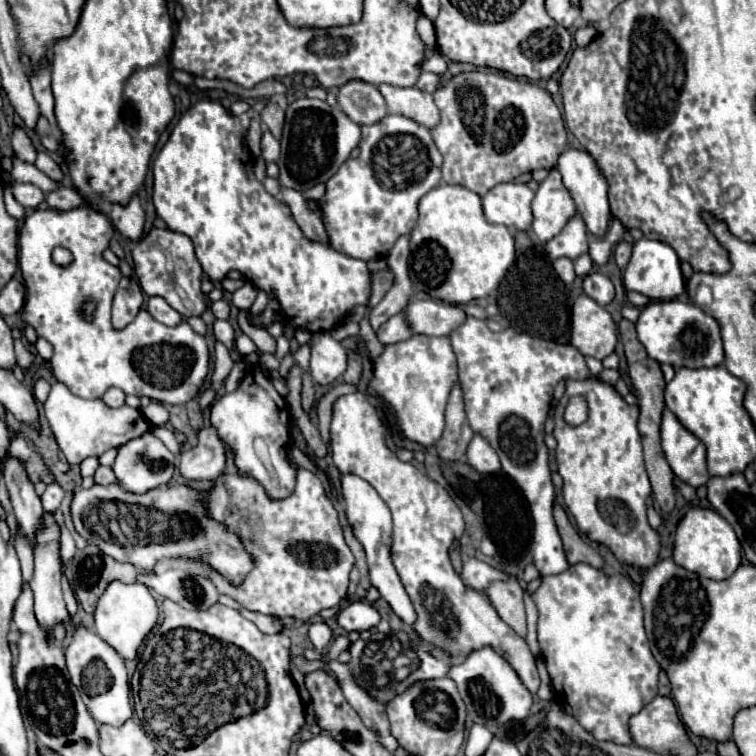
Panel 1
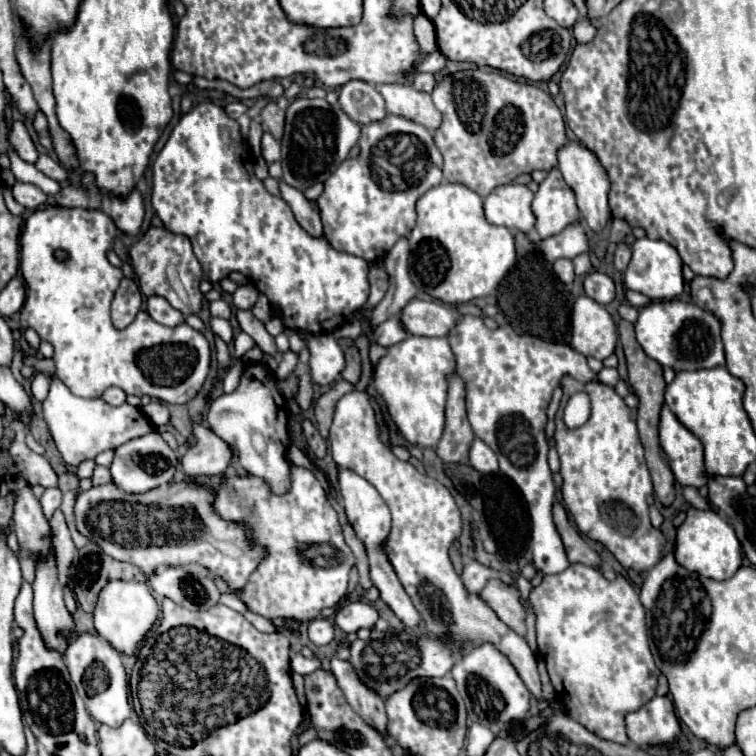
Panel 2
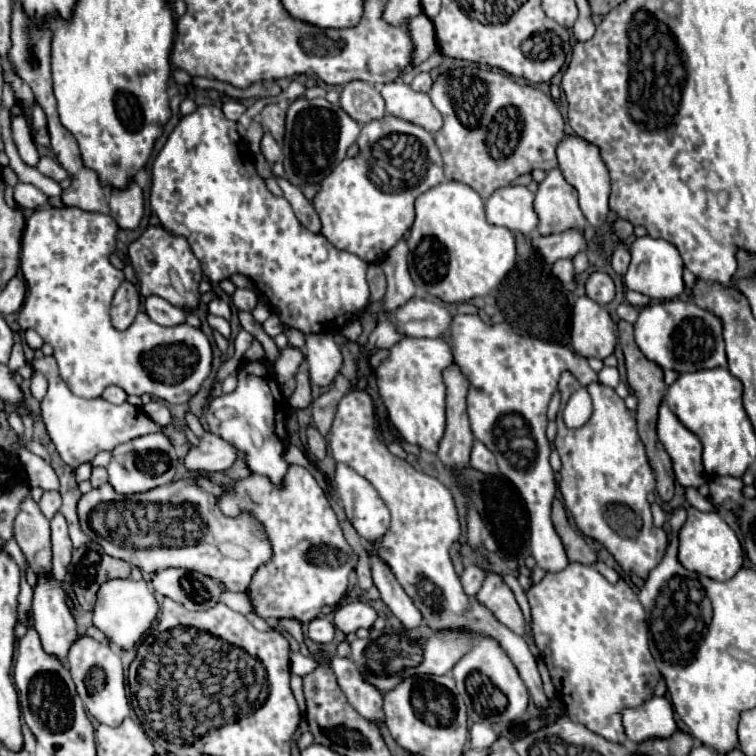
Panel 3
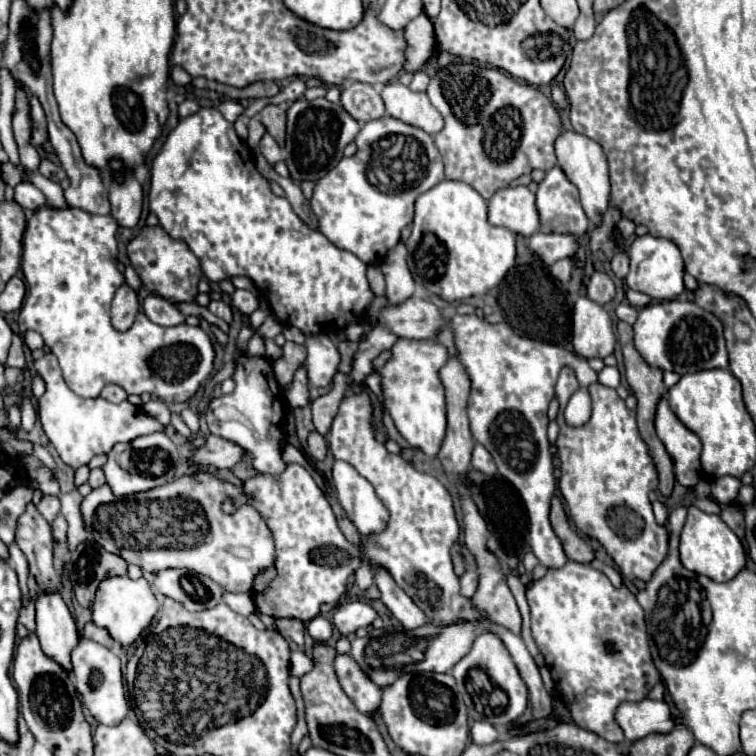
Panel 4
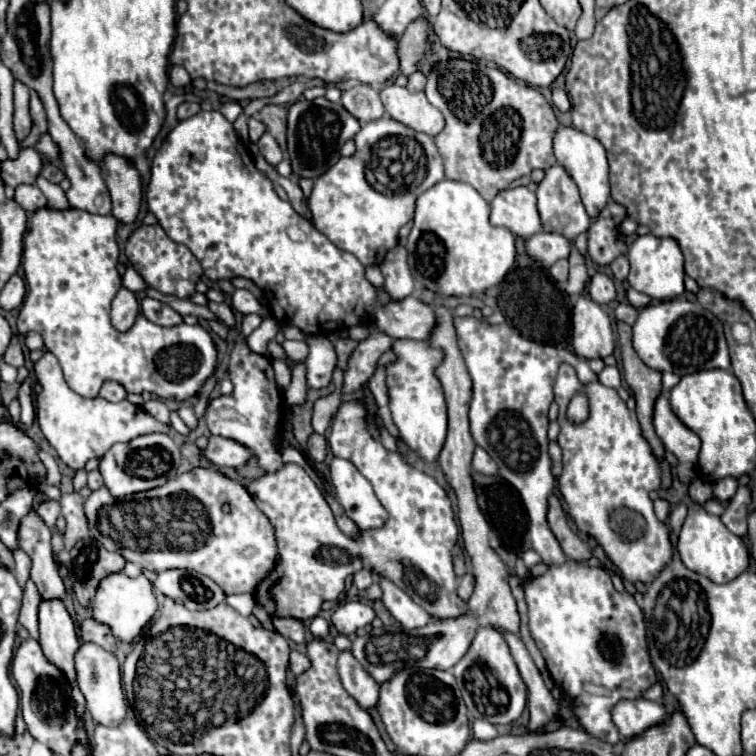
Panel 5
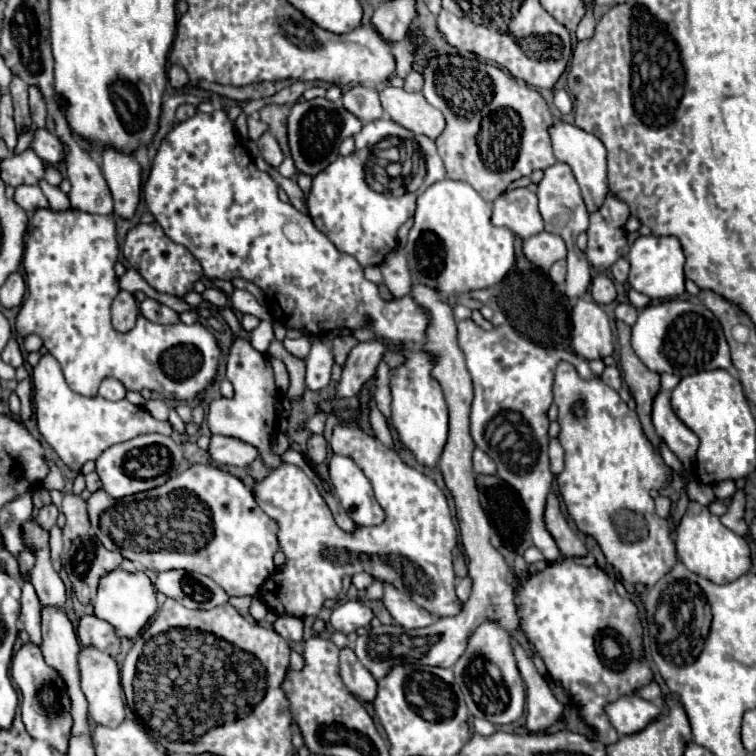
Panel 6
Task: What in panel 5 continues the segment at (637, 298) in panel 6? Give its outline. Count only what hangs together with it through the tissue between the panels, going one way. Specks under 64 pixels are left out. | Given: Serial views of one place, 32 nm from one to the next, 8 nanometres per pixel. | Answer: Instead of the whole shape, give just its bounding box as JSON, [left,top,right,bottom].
[628,290,650,310]

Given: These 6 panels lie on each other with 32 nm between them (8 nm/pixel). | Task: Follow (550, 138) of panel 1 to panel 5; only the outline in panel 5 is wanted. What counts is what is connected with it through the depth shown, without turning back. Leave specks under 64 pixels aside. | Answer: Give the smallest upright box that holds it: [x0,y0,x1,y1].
[424,58,558,202]

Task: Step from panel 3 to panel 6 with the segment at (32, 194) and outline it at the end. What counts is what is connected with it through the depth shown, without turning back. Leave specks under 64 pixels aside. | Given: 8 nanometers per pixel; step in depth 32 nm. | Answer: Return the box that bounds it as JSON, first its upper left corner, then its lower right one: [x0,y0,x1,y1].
[14,186,48,212]

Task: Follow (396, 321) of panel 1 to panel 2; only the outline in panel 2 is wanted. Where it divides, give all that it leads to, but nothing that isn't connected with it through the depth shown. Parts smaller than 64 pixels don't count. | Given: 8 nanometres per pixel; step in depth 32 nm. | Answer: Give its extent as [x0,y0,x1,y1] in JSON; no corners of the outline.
[372,316,408,348]

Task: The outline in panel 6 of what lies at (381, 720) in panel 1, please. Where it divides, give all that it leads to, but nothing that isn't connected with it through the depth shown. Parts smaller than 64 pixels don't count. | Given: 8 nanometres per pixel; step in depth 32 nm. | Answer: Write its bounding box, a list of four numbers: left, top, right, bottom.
[340,646,376,702]

